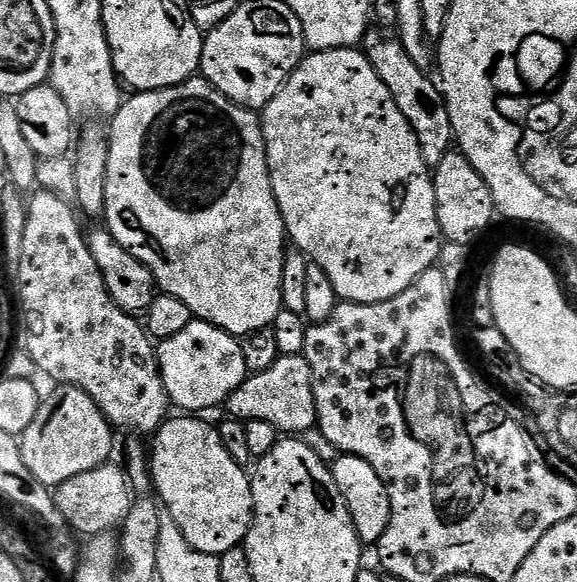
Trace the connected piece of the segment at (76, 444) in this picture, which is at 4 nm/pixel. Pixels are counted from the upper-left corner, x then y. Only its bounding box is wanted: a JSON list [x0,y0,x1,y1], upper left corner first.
[20,386,114,488]

